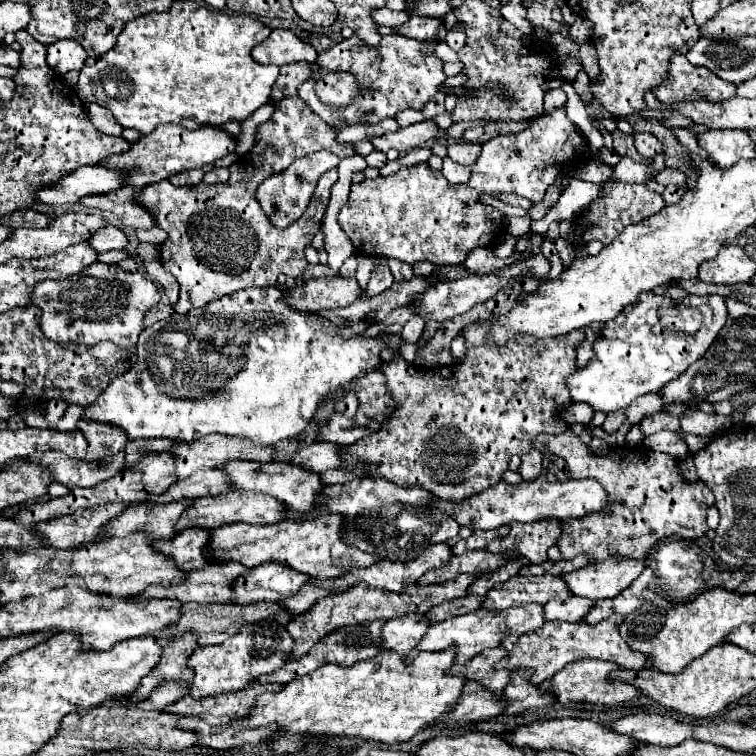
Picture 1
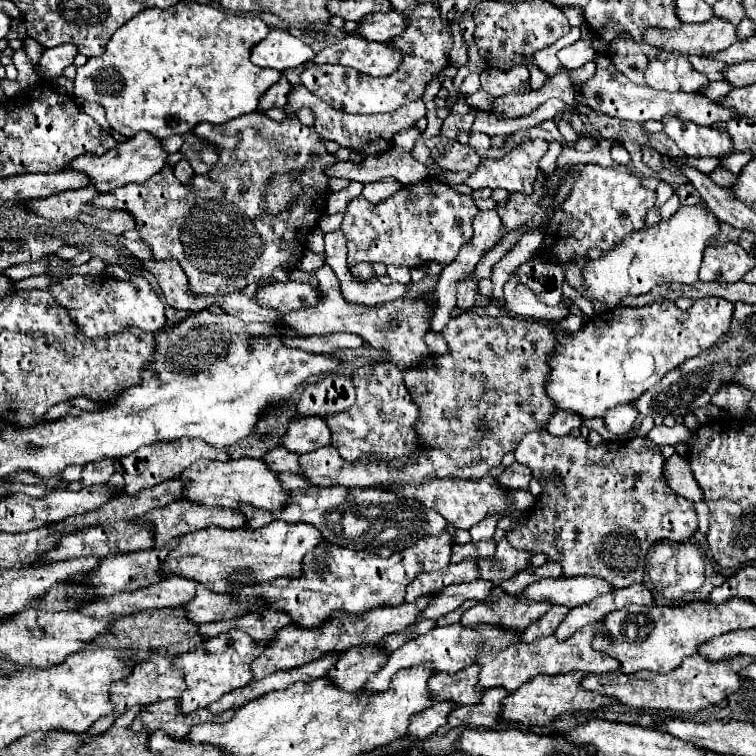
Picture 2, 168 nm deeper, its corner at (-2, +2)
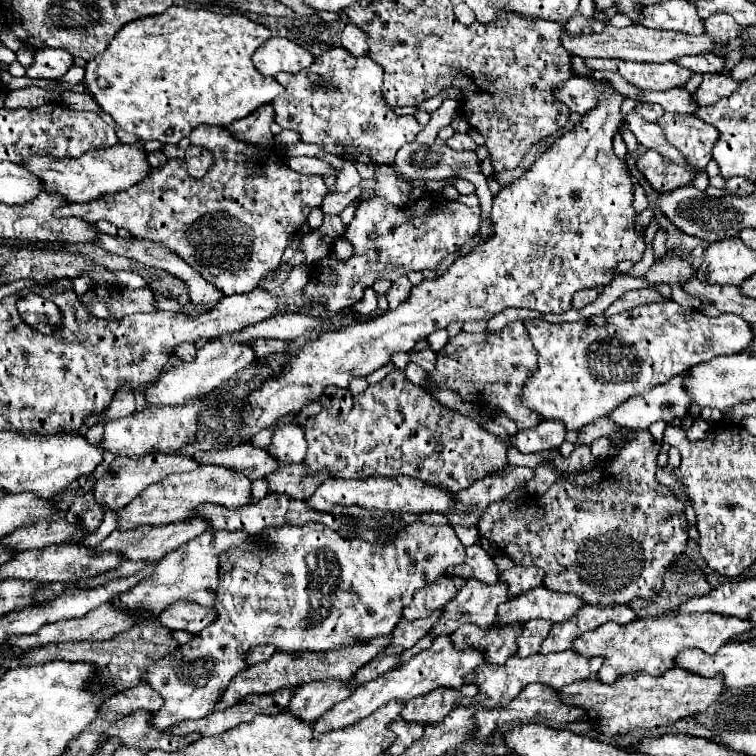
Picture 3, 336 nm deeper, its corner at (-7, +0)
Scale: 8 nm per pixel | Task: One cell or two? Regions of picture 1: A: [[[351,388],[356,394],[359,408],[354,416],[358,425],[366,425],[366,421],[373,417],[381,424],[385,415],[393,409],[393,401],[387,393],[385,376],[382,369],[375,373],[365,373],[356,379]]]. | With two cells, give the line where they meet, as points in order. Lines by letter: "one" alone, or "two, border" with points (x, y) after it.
A: one

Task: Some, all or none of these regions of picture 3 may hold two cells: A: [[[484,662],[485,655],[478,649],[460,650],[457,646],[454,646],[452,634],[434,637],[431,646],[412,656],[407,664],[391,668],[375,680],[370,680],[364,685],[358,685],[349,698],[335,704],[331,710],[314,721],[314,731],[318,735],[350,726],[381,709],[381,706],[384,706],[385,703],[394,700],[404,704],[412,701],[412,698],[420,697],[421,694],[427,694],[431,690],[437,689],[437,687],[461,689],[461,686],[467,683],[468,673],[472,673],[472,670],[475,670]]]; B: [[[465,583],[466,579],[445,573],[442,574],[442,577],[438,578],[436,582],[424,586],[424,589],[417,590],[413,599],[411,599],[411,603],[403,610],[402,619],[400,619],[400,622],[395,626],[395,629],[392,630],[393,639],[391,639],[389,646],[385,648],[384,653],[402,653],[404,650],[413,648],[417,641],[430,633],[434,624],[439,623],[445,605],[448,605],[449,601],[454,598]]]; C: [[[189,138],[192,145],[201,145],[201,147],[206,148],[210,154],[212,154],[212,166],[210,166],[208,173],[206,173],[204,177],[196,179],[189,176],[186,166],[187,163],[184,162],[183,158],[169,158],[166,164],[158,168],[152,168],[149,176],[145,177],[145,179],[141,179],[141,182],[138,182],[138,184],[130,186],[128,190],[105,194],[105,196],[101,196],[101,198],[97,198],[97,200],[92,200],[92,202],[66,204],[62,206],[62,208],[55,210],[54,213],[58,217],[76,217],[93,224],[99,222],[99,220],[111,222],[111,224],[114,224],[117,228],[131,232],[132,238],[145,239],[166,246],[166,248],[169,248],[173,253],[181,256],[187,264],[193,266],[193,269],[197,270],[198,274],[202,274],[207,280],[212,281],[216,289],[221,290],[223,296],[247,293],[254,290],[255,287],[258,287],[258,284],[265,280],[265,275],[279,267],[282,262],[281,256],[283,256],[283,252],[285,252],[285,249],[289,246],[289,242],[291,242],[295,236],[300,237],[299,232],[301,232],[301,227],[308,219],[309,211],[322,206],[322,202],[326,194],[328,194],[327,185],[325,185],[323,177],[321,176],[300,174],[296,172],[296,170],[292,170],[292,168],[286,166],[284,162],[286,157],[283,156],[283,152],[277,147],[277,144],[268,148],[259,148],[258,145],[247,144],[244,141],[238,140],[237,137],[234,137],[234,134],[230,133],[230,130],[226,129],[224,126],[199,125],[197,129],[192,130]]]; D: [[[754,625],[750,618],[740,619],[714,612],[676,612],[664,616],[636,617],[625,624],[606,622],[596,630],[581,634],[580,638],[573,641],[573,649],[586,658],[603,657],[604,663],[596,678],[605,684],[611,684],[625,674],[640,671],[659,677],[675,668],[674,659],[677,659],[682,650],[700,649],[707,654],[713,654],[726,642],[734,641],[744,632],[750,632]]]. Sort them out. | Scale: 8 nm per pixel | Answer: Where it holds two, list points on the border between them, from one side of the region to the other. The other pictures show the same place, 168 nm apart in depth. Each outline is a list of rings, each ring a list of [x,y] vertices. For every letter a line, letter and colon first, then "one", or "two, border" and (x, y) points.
A: one
B: two, border (442, 609), (436, 609), (426, 617), (418, 617), (415, 620), (402, 619)
C: one
D: one

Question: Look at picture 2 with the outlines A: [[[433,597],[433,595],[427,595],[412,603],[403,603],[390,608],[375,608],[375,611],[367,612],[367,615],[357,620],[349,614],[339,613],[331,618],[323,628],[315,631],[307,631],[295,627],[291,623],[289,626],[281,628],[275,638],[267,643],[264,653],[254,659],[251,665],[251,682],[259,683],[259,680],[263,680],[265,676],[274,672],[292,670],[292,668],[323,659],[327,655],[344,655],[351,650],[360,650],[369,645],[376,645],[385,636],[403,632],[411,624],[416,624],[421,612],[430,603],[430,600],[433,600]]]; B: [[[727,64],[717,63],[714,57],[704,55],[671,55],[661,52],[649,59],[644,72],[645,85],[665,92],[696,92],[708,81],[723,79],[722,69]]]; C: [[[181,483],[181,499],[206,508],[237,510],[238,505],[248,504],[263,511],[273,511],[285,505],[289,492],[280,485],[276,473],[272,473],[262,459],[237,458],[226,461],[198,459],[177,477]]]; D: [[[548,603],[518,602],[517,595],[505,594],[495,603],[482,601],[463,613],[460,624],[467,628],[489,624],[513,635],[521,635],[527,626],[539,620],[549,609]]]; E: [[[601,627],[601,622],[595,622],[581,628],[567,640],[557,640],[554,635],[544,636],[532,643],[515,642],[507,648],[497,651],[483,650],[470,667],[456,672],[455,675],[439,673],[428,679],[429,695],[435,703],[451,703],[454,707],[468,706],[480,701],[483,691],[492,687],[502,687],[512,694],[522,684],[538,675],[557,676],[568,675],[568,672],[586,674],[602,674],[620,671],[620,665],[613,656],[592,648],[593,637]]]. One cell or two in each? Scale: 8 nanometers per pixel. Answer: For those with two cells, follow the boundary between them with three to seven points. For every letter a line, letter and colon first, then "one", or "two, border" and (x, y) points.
A: one
B: two, border (689, 57), (691, 65), (708, 80)
C: one
D: one
E: two, border (474, 663), (479, 668), (476, 686), (482, 691)

